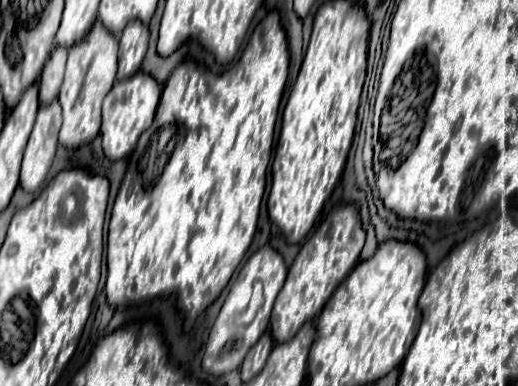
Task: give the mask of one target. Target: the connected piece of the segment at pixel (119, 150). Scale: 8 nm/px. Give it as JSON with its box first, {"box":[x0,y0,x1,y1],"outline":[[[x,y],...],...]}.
{"box":[101,71,161,159],"outline":[[[139,71],[139,75],[131,75],[131,79],[123,79],[123,83],[115,81],[111,91],[103,99],[103,123],[101,123],[101,139],[103,151],[109,159],[129,157],[137,145],[139,135],[151,125],[155,107],[161,97],[161,85],[149,73]]]}

